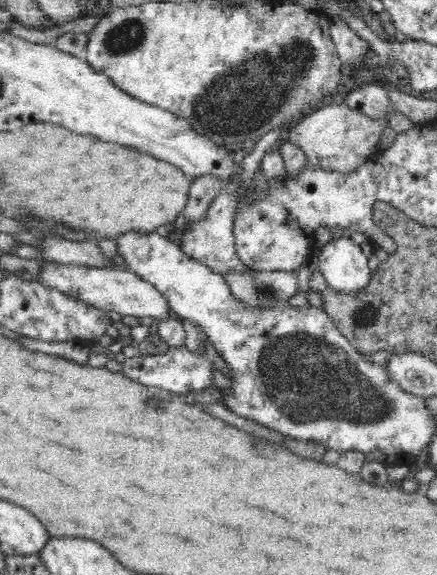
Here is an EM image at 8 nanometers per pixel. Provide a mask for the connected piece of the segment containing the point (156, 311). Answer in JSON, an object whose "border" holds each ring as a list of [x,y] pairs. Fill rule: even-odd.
{"border":[[[45,261],[42,264],[41,279],[49,285],[59,287],[61,291],[71,293],[89,305],[101,310],[115,311],[122,317],[134,316],[137,319],[147,317],[163,321],[170,319],[170,316],[175,316],[174,310],[169,305],[169,299],[155,285],[122,265],[113,267],[75,266]]]}

